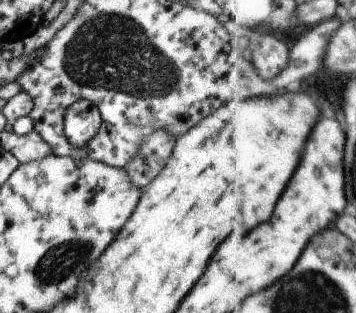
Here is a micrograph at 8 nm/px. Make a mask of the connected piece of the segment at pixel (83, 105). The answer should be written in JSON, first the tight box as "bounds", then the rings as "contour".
{"bounds":[63,100,100,151],"contour":[[[77,100],[65,111],[63,134],[73,148],[84,151],[85,144],[97,134],[100,124],[97,108],[88,100]]]}

